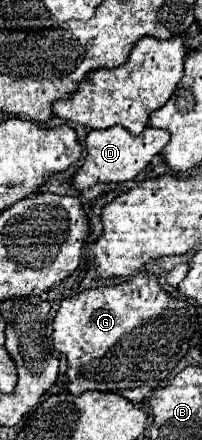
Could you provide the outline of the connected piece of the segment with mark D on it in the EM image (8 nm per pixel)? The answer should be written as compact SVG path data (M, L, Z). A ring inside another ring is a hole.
M120 125L102 129L102 131L90 131L86 137L86 153L88 153L86 163L74 173L72 187L82 191L88 187L94 187L96 183L110 183L110 181L120 183L120 181L134 179L150 163L150 159L166 147L168 139L170 139L168 131L154 129L154 127L146 127L140 135L128 133Z

